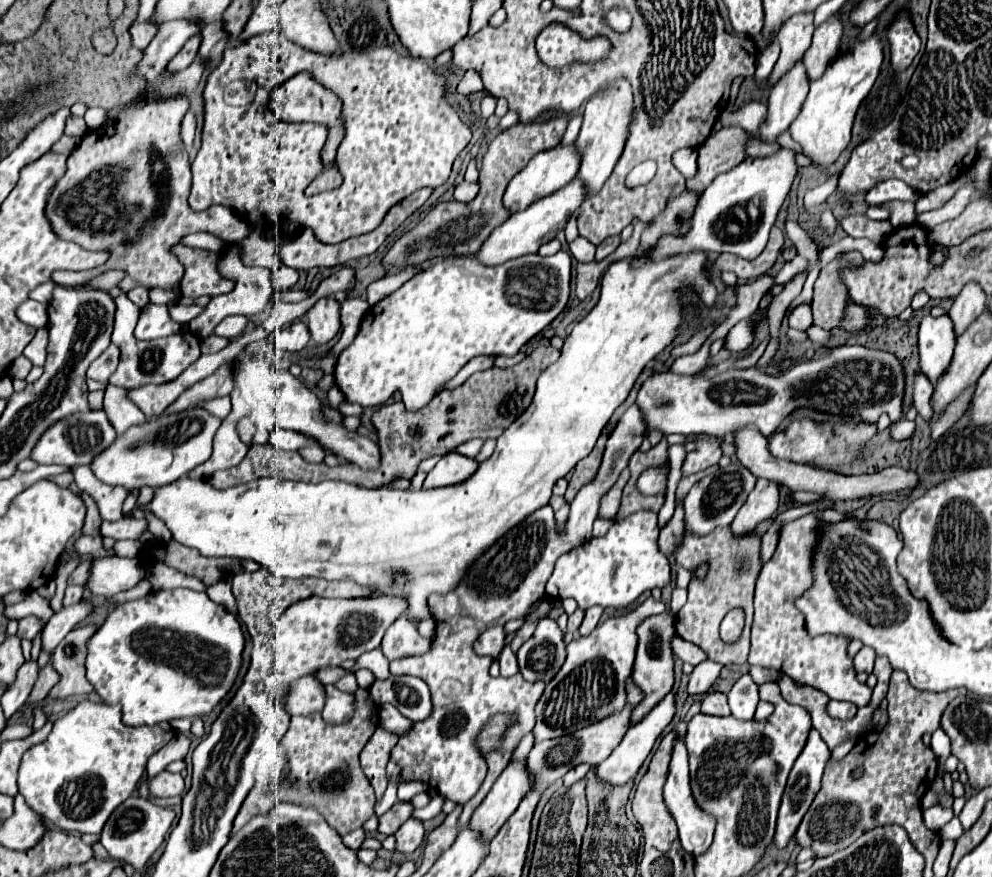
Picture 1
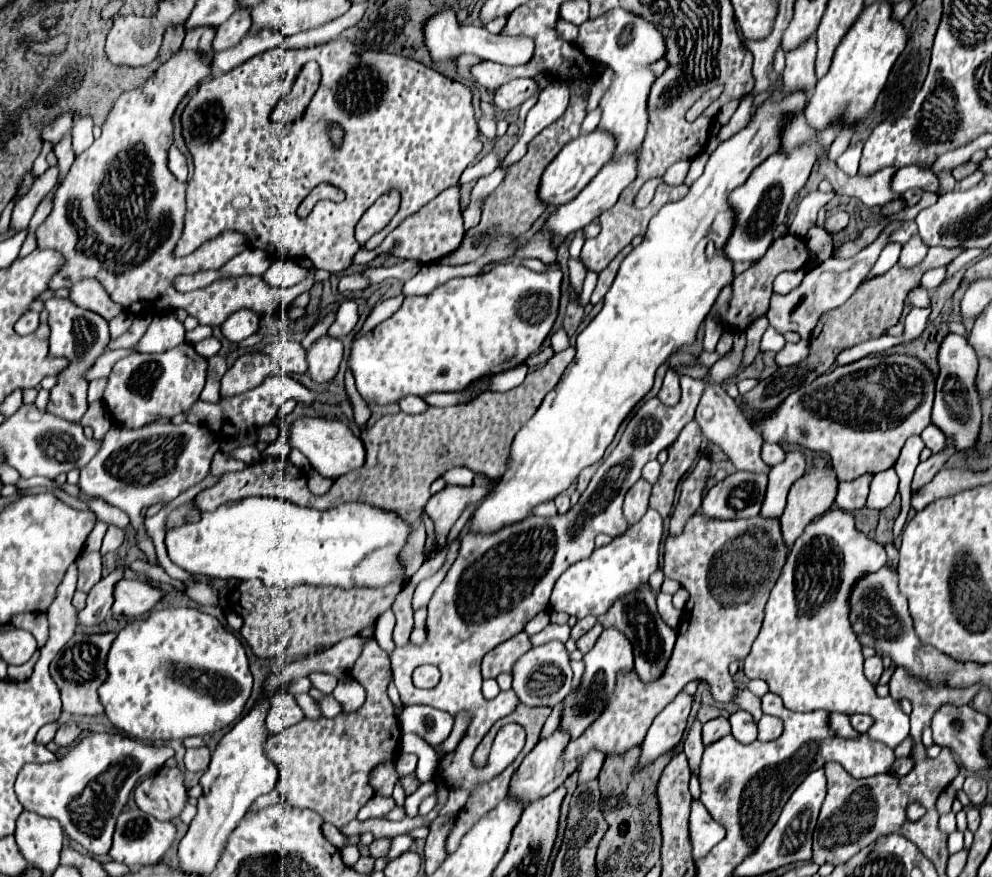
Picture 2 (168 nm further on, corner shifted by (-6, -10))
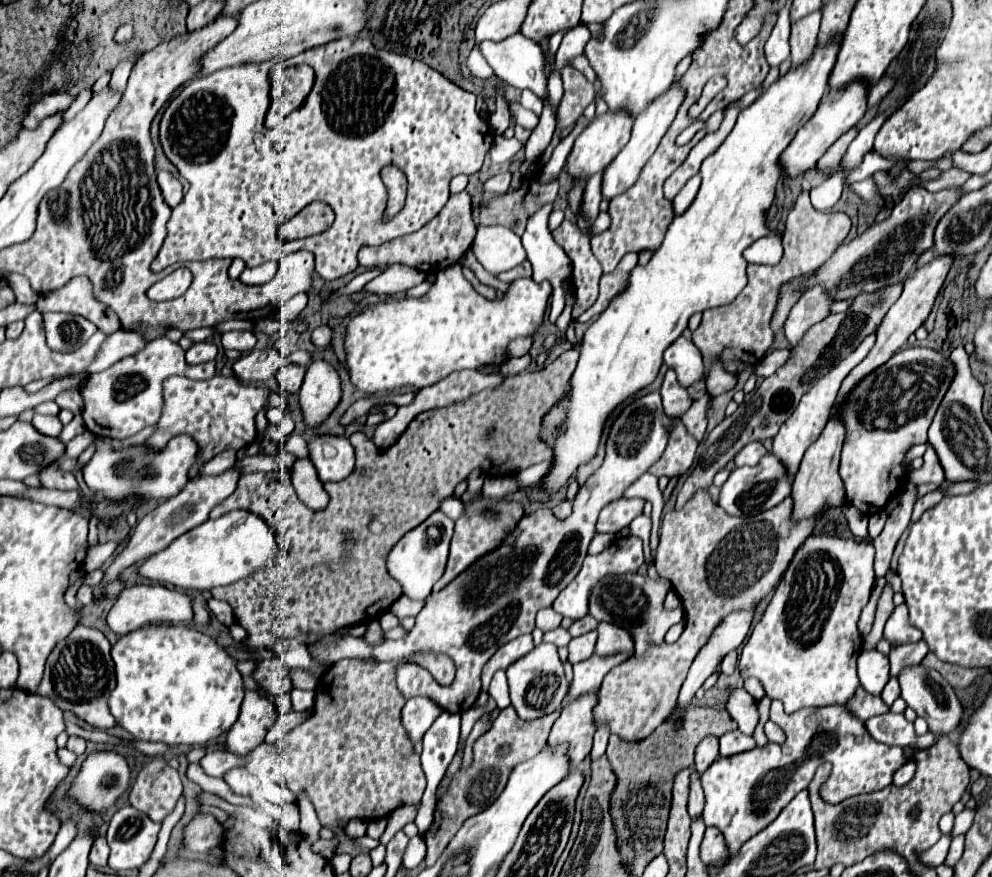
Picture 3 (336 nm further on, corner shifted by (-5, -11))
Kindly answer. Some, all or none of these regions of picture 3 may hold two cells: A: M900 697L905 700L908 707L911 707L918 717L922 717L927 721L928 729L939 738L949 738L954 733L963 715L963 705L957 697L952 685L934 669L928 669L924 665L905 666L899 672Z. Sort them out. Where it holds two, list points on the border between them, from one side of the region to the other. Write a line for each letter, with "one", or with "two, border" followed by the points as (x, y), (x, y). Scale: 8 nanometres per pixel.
A: one

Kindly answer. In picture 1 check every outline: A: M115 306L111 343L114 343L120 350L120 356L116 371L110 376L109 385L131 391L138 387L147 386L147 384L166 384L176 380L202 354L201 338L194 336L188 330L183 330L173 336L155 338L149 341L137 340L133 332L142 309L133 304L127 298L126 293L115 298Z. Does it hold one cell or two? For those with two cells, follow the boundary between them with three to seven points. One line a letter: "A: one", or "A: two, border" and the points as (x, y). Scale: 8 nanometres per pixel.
A: one

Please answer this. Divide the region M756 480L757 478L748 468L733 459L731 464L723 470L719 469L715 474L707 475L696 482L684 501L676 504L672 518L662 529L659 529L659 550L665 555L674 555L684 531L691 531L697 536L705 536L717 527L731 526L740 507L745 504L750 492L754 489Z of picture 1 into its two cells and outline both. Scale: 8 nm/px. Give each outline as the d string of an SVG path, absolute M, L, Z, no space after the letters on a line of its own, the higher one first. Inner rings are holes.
M732 460L729 466L719 469L715 474L707 475L692 486L683 501L685 511L685 531L691 531L694 535L705 536L717 527L731 526L734 517L740 507L745 504L757 478L742 466L737 460Z
M681 501L676 504L672 518L667 521L667 524L662 529L659 529L659 550L665 555L674 555L684 531L685 511L683 511L683 502Z

